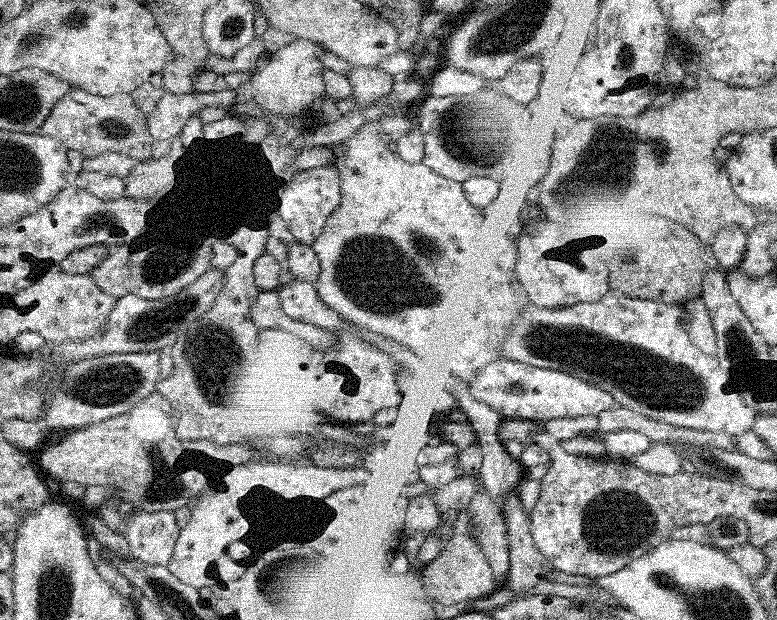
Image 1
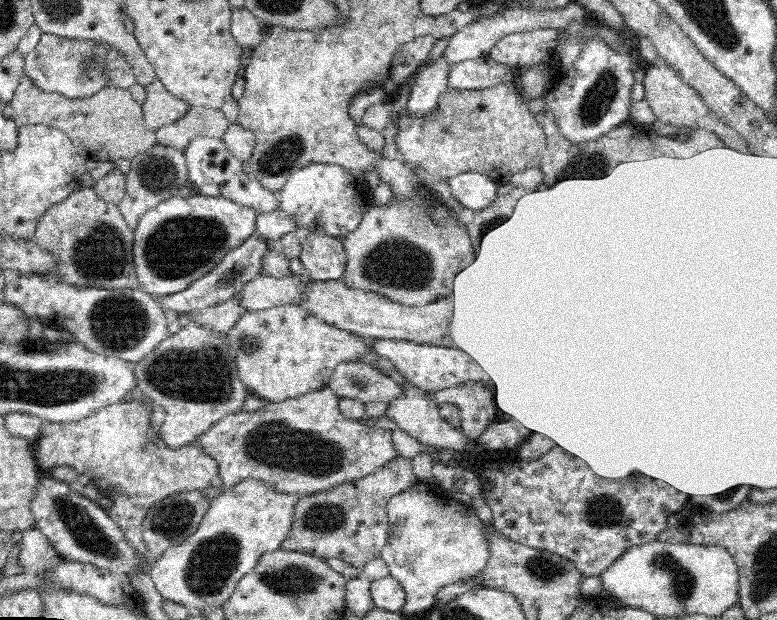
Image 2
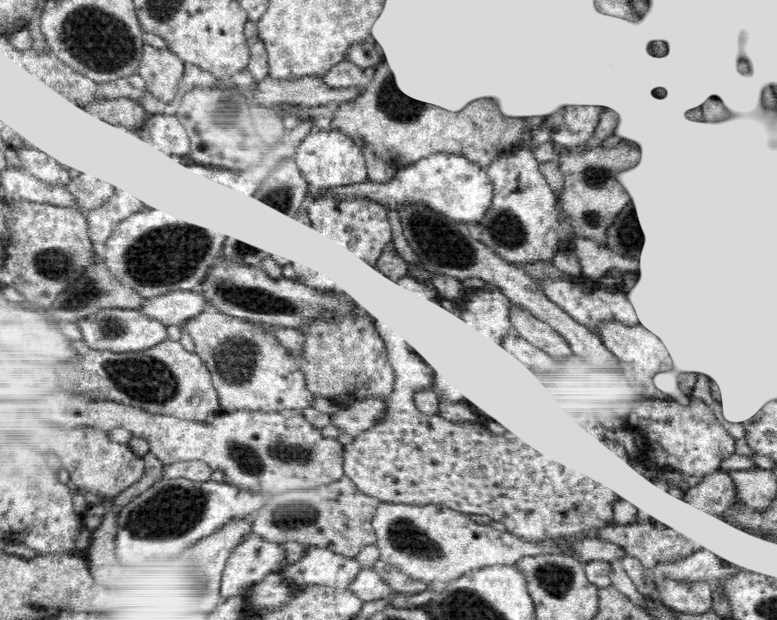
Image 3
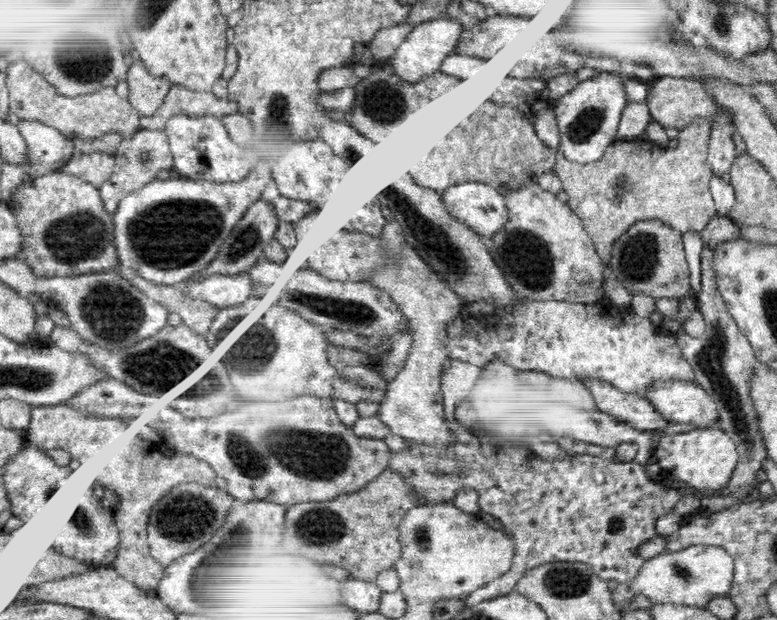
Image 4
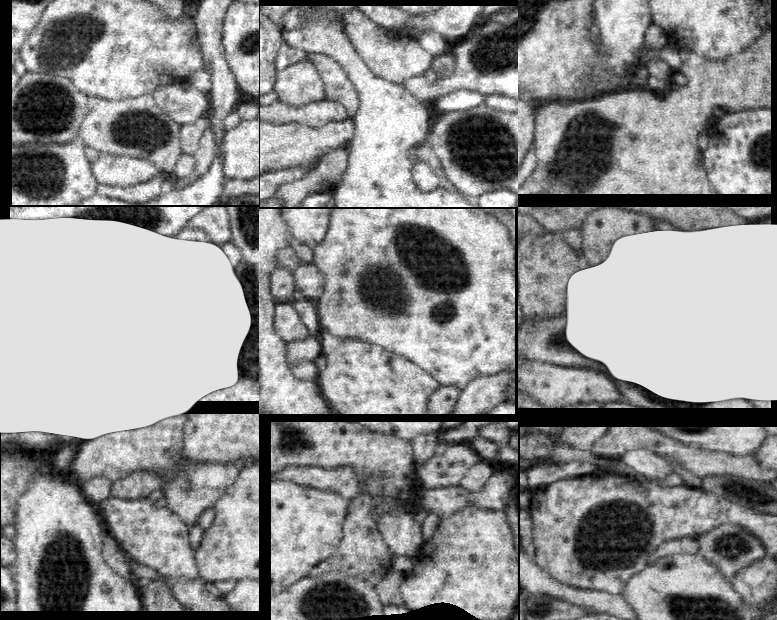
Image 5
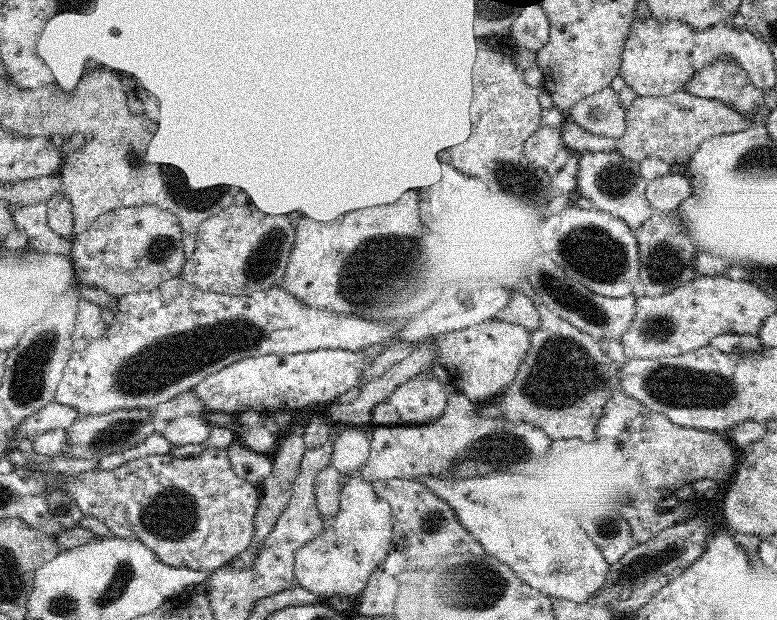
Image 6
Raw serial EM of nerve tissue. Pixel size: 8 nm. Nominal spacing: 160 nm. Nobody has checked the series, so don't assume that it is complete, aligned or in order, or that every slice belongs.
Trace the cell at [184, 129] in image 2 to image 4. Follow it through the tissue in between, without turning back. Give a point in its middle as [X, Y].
[194, 103]

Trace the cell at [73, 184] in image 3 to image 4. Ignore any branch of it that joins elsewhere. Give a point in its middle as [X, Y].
[97, 167]

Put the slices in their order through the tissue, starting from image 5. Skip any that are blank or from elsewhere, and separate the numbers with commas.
5, 1, 6, 2, 4, 3

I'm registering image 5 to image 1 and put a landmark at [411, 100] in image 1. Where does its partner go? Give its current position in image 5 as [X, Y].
[421, 110]

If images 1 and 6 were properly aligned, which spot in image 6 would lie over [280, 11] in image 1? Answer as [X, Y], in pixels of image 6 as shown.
[480, 17]

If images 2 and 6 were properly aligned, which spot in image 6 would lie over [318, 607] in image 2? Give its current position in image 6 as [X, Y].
[458, 607]

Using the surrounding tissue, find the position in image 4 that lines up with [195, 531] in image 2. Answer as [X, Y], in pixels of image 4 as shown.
[206, 542]

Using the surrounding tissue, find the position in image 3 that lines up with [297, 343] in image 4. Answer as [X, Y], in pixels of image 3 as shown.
[283, 358]

